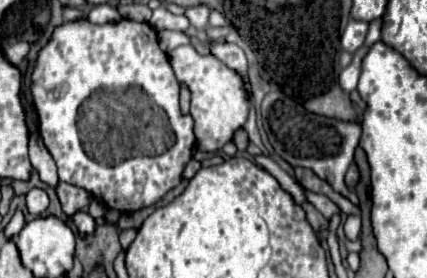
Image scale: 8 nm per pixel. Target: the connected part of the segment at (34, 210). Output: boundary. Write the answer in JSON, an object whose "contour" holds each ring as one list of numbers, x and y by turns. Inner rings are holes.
{"contour":[[32,187,28,193,26,193,26,207,32,215,40,215,48,209,48,195,46,191,38,189,38,187]]}

